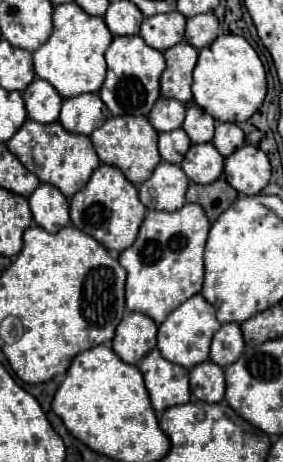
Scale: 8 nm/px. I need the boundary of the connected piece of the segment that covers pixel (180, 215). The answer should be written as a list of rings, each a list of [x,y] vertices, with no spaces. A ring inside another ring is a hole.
[[[186,203],[182,209],[178,209],[174,213],[148,211],[134,245],[120,253],[120,265],[128,273],[128,279],[126,279],[126,309],[148,315],[150,319],[154,319],[156,325],[160,325],[168,317],[170,311],[174,311],[178,305],[182,305],[188,297],[200,293],[202,281],[204,281],[202,255],[204,255],[208,229],[210,229],[210,223],[204,215],[204,209],[196,207],[196,203]]]

